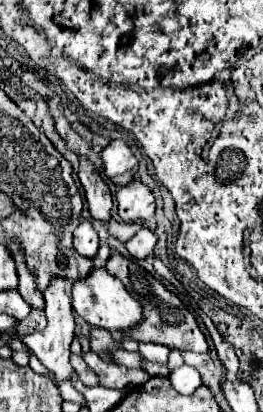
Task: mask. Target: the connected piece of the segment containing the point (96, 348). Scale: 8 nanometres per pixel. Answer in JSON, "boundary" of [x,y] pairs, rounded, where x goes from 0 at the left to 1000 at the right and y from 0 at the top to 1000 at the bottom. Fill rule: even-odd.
{"boundary":[[[350,796],[342,801],[342,850],[365,854],[395,879],[441,883],[426,874],[426,854],[464,850],[464,840],[456,840],[456,830],[418,806],[380,801],[380,796]]]}

